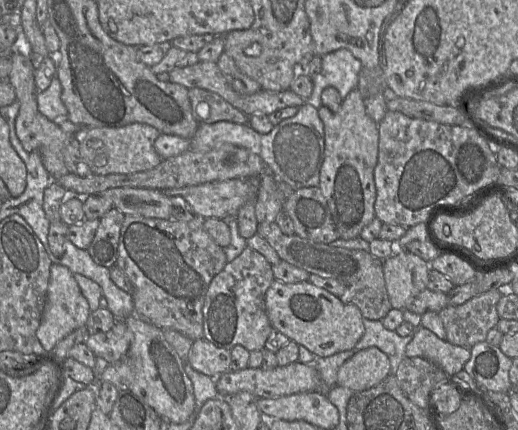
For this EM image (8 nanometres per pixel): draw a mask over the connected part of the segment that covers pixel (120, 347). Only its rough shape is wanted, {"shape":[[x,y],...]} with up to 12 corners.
{"shape":[[118,320],[108,332],[88,334],[85,344],[109,364],[127,353],[133,334]]}

